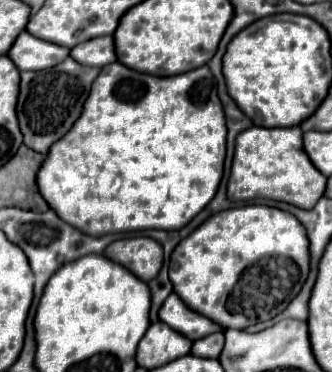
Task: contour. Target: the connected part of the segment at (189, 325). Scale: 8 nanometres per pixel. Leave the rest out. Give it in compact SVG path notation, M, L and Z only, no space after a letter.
M172 293L164 301L160 309L160 319L168 323L174 331L186 335L192 341L202 339L214 331L224 331L224 327L220 327L218 323L214 323L212 319L206 319L206 315L194 313L176 293Z

